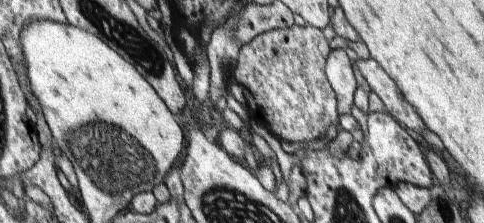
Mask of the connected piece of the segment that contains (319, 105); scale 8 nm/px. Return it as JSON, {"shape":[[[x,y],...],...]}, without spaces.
{"shape":[[[310,24],[268,30],[244,44],[233,79],[243,89],[250,119],[288,143],[322,139],[330,125],[339,126],[336,92],[325,72],[331,51],[322,30]]]}

